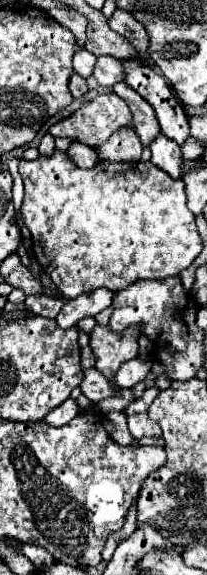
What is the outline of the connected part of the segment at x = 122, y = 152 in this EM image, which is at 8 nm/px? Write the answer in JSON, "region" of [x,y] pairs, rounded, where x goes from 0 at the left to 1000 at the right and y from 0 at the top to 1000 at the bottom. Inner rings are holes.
{"region":[[[633,219],[623,226],[565,226],[565,233],[546,233],[517,247],[498,247],[469,257],[478,275],[556,282],[662,282],[681,275],[681,264],[691,254],[662,240],[652,219]]]}

